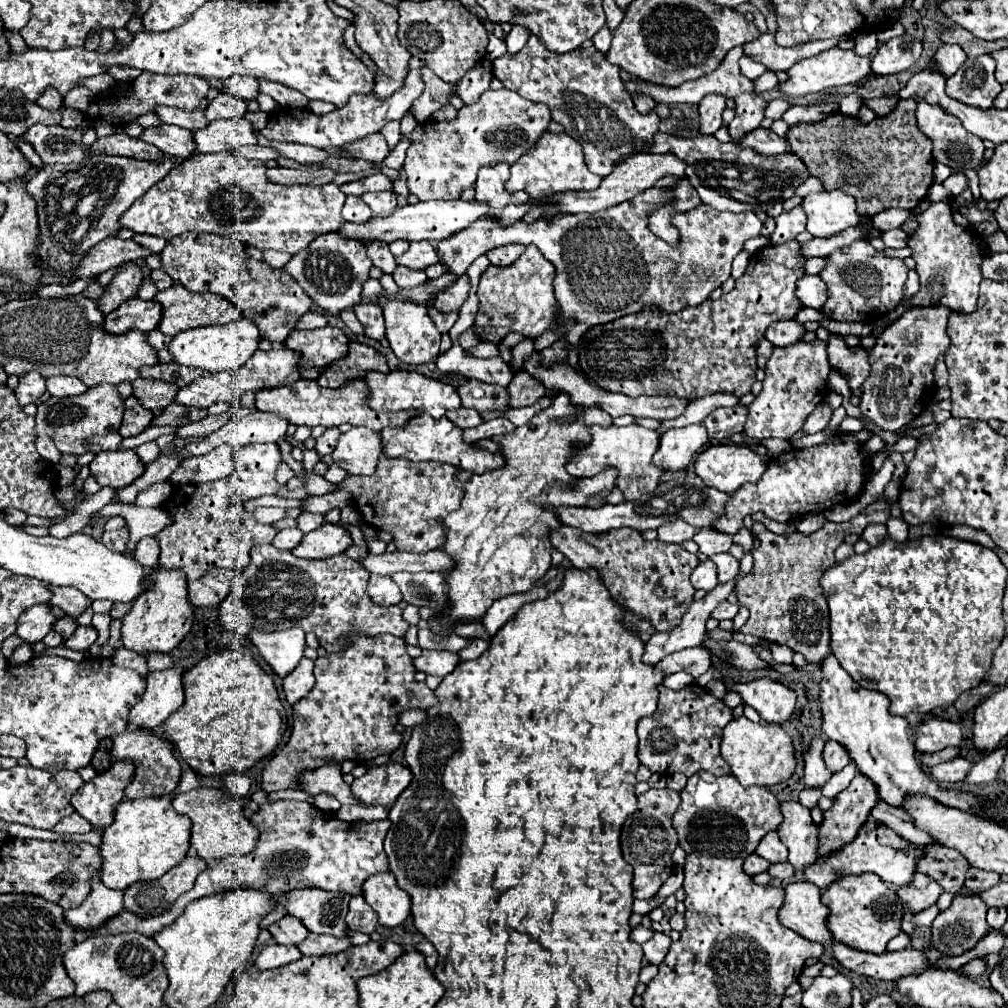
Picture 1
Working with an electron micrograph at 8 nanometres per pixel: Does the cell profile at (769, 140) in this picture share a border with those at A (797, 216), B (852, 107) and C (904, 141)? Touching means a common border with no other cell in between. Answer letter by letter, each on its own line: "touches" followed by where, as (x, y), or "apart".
A: apart
B: apart
C: touches (787, 142)

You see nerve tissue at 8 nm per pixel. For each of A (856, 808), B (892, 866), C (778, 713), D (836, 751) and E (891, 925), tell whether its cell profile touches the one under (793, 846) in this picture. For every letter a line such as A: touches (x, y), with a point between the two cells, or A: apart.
A: touches (817, 842)
B: touches (810, 864)
C: apart
D: apart
E: apart

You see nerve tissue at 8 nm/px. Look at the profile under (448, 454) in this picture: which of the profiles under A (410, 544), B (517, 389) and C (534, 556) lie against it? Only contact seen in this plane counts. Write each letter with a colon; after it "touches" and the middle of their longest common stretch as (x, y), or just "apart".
A: touches (423, 461)
B: apart
C: touches (488, 470)

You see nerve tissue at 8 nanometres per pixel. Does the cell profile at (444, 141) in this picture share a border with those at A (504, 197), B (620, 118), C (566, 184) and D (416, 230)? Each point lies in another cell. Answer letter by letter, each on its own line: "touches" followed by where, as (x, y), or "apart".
A: touches (489, 165)
B: touches (531, 100)
C: touches (530, 148)
D: touches (439, 199)

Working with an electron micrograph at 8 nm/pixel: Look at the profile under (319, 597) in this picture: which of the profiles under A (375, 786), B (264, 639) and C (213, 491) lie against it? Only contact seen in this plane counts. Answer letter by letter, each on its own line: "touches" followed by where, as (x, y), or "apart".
A: apart
B: touches (278, 630)
C: touches (253, 547)

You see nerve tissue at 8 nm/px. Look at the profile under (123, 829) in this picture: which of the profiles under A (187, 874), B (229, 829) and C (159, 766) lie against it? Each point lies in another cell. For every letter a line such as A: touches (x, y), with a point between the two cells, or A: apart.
A: touches (161, 875)
B: touches (186, 817)
C: touches (148, 796)

